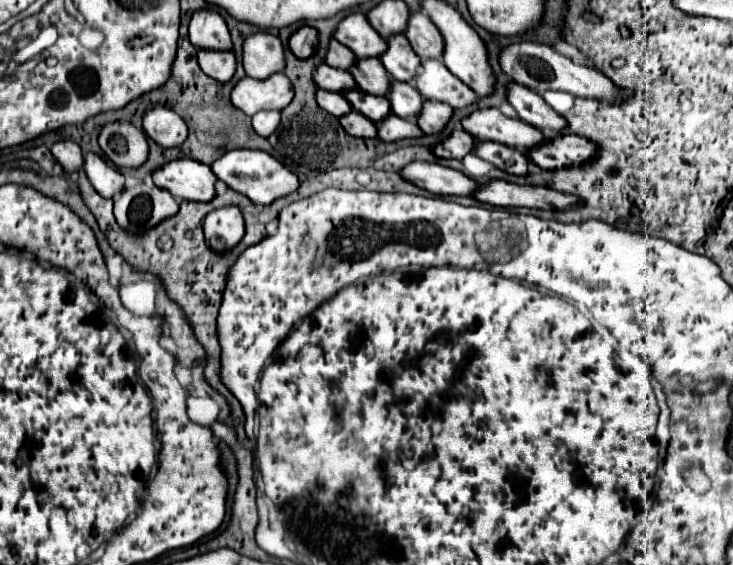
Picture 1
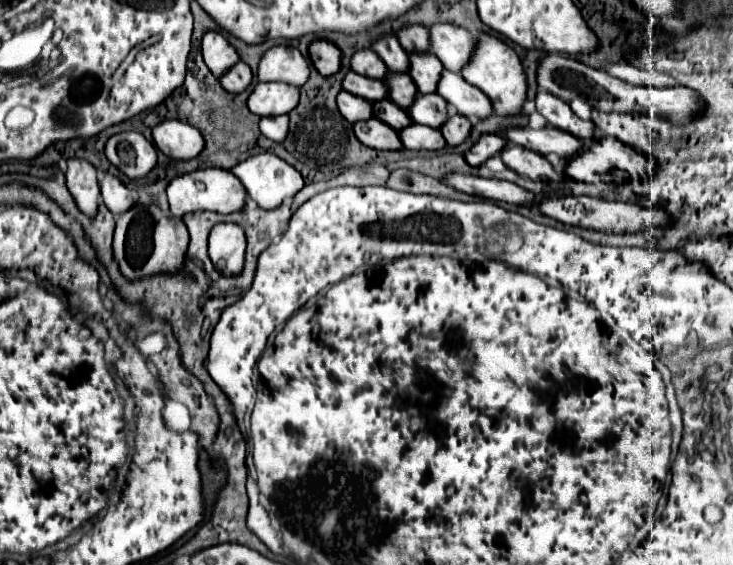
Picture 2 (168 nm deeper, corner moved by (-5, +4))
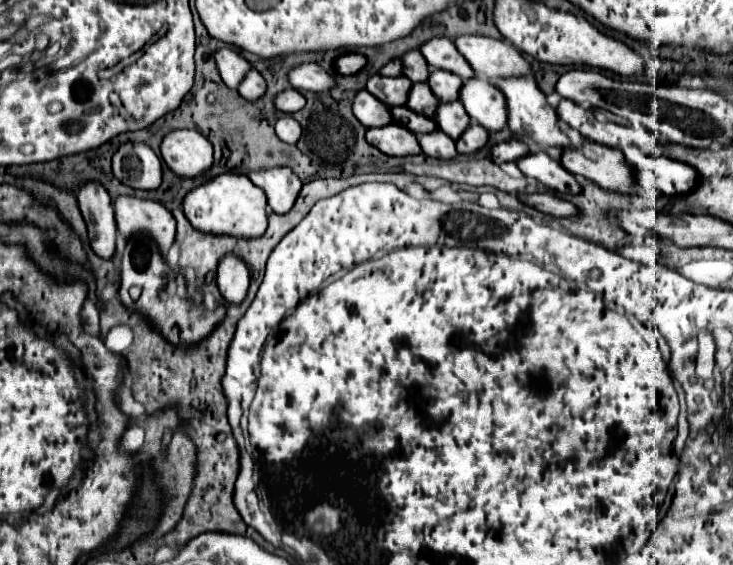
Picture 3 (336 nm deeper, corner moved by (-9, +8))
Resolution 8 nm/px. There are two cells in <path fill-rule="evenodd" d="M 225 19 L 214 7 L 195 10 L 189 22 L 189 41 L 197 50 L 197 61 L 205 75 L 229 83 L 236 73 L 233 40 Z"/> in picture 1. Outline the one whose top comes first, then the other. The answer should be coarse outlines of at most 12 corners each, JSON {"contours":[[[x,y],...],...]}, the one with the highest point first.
{"contours":[[[214,7],[195,10],[189,41],[195,50],[233,50]],[[197,50],[205,75],[229,83],[236,73],[231,51]]]}

